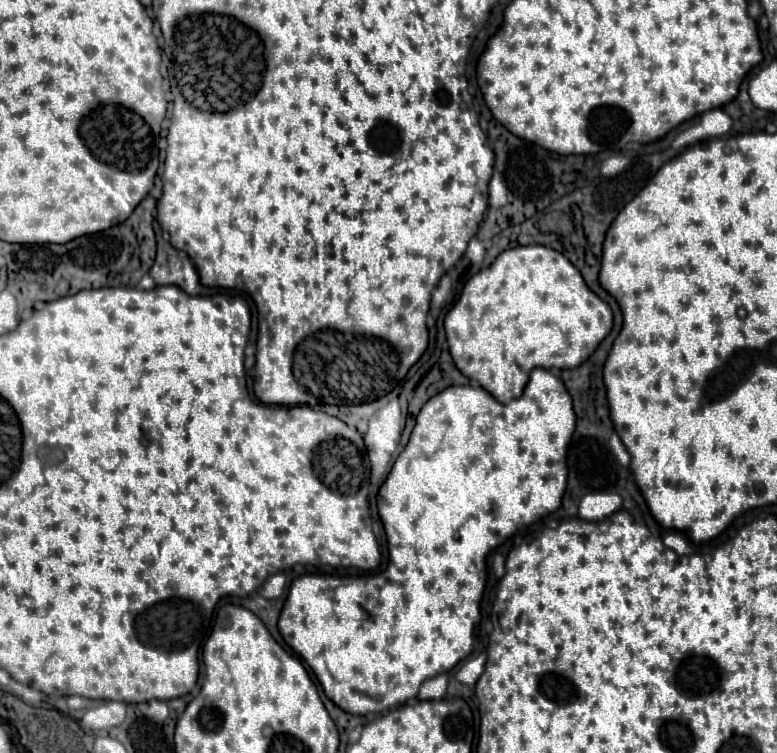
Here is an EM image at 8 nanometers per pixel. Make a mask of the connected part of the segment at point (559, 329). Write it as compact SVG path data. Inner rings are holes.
M519 246L501 252L489 268L467 280L457 304L445 316L445 334L455 366L467 378L477 380L501 404L523 394L529 374L535 368L563 370L581 366L611 328L611 308L587 288L579 270L565 256L545 246Z

